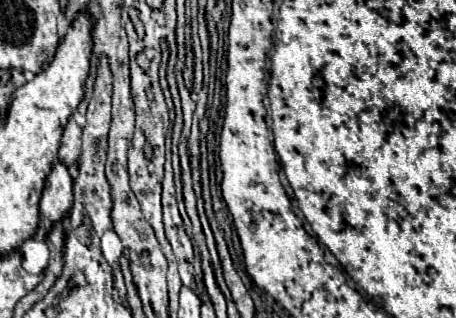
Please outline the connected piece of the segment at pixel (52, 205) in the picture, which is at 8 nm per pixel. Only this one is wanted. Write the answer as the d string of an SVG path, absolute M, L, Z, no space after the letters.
M56 159L44 185L40 213L48 217L52 223L60 221L72 207L72 177L68 167Z

